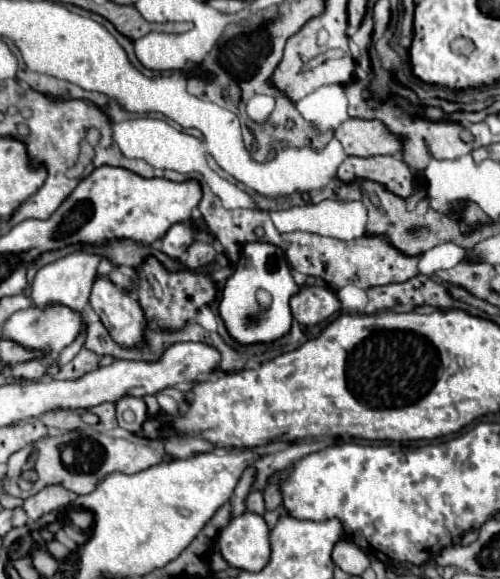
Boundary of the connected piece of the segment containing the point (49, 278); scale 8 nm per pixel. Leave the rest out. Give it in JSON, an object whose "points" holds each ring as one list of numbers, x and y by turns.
{"points":[[76,252,76,254,70,254,58,262,54,262,54,264,44,266,42,270,38,270,38,274,32,282,32,304,36,308,60,304,60,306,66,306,80,314,82,308,90,300,90,290,92,290,92,284,96,278,98,262,100,262,98,256,90,256,86,252]]}

